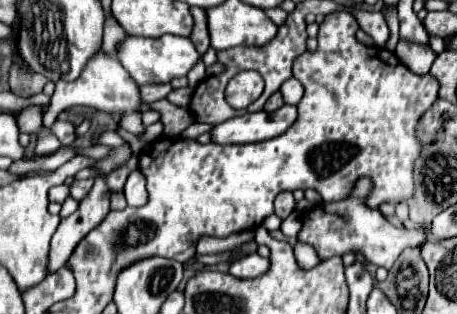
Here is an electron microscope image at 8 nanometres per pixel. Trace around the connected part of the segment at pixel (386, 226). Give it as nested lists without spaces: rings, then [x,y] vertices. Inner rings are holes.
[[[360,177],[346,199],[318,203],[316,207],[304,213],[302,229],[298,231],[298,241],[312,245],[320,261],[326,261],[330,257],[342,257],[352,251],[364,257],[366,263],[390,269],[398,259],[398,255],[406,247],[416,247],[424,235],[420,231],[408,231],[388,223],[388,219],[382,215],[380,209],[370,209],[366,205],[370,193],[372,193],[372,179]]]

